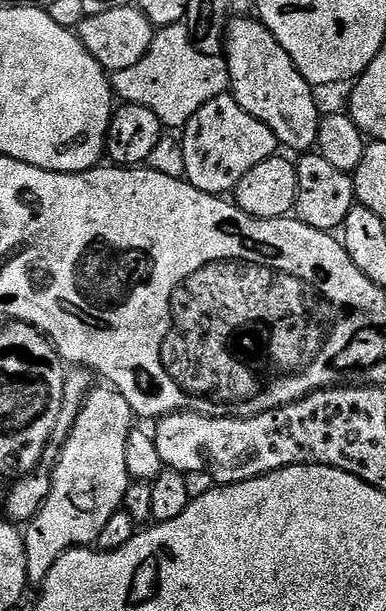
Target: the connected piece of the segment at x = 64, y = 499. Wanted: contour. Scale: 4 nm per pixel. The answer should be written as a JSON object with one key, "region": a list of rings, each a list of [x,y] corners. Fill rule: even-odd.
{"region":[[[113,387],[102,388],[106,389],[91,389],[86,397],[70,436],[60,446],[59,453],[62,454],[59,455],[58,462],[52,465],[48,499],[44,499],[38,514],[25,526],[28,582],[31,586],[41,586],[48,571],[52,571],[56,559],[60,559],[60,555],[64,555],[69,549],[93,546],[100,531],[104,531],[108,519],[112,519],[112,515],[116,515],[123,508],[125,493],[132,482],[128,475],[128,463],[124,463],[124,451],[128,451],[128,435],[135,428],[136,418],[124,395],[120,395]]]}

